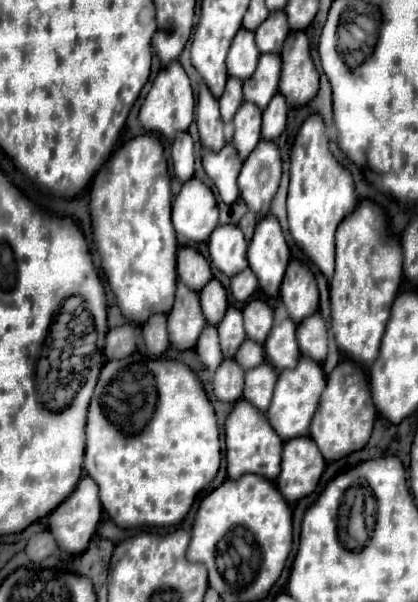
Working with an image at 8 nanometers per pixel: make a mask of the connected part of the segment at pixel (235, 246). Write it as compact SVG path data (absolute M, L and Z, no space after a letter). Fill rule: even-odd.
M234 224L218 226L212 232L208 246L214 266L222 270L226 276L234 276L236 272L248 268L248 260L246 260L248 242L238 226Z

